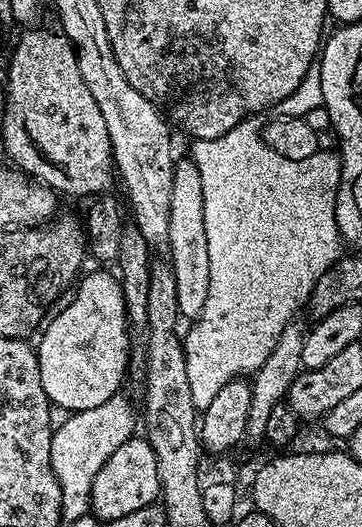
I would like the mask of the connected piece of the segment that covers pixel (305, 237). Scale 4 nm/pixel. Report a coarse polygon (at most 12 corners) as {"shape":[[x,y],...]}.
{"shape":[[193,140],[210,286],[197,409],[267,362],[342,255],[336,151]]}

